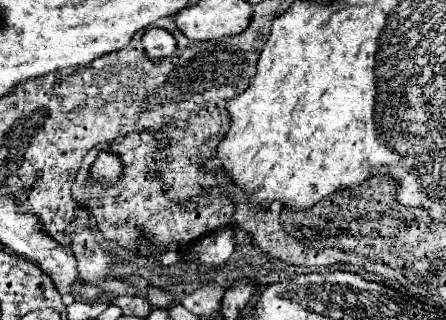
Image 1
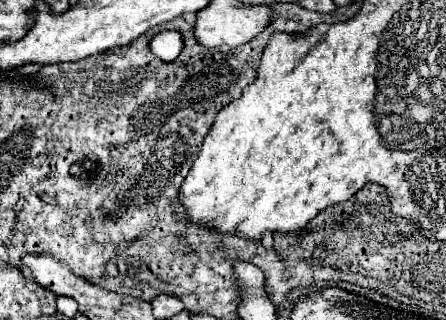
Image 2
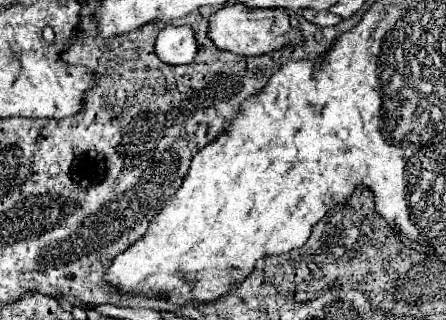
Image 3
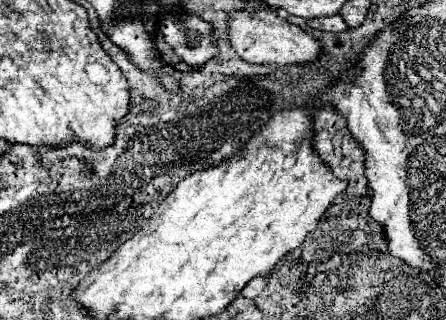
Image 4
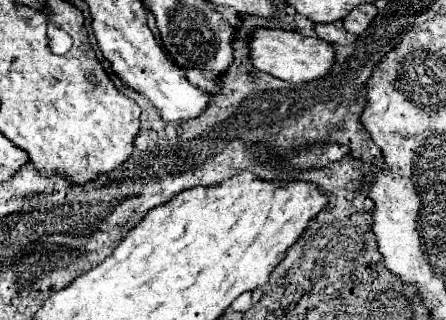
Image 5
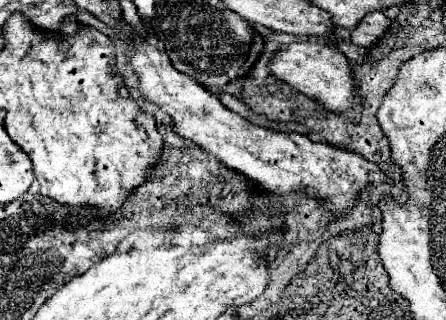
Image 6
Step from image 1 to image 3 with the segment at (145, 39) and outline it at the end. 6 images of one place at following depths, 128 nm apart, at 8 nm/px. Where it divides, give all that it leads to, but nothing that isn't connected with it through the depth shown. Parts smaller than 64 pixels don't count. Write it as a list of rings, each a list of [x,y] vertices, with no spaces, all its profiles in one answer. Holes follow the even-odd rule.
[[[166,26],[156,38],[156,54],[166,64],[188,64],[196,56],[194,32],[188,26]]]

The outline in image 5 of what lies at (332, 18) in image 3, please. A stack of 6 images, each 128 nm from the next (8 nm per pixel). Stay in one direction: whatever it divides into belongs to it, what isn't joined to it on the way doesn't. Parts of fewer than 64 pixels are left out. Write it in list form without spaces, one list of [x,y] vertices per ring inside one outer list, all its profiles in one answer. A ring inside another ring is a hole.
[[[338,20],[336,24],[316,24],[316,36],[326,40],[326,42],[334,42],[334,44],[352,44],[356,40],[356,36],[352,36],[348,30],[344,30],[342,22]]]

